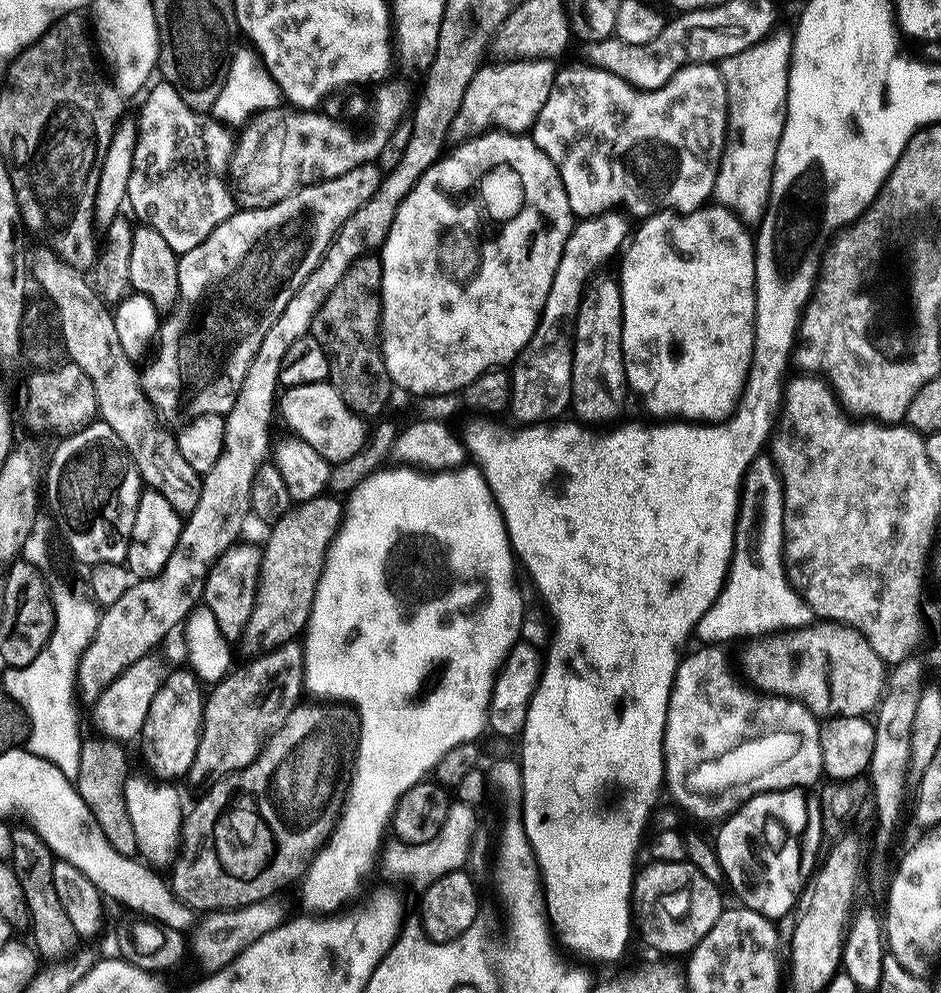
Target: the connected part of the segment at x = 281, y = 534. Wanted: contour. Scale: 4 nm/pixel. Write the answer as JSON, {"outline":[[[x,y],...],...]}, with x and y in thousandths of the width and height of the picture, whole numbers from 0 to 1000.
{"outline":[[[345,497],[318,505],[288,529],[289,537],[278,548],[270,614],[266,614],[266,626],[261,626],[261,634],[253,646],[260,662],[271,663],[278,657],[309,649],[326,633],[344,563],[361,533],[362,523],[362,505],[356,498]]]}

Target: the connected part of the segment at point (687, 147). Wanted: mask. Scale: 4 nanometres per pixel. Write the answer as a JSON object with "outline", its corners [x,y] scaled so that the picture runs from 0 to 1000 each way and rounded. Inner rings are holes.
{"outline":[[[729,64],[721,75],[712,79],[702,89],[694,93],[687,93],[682,89],[675,89],[661,79],[648,75],[639,68],[620,66],[621,68],[598,68],[591,75],[591,82],[587,84],[584,99],[580,99],[580,107],[572,111],[572,119],[565,124],[563,140],[573,149],[577,156],[582,158],[582,164],[591,168],[591,176],[599,188],[599,197],[606,203],[609,219],[624,220],[638,218],[641,213],[658,211],[668,219],[688,220],[700,213],[722,213],[724,216],[735,213],[739,209],[749,208],[757,197],[757,188],[763,175],[765,157],[769,154],[769,142],[774,132],[774,96],[769,81],[765,77],[764,67],[756,64]]]}

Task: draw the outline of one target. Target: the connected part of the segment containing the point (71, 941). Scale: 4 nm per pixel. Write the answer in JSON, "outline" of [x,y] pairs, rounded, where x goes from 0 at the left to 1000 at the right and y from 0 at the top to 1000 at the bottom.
{"outline":[[[23,834],[23,837],[19,836],[14,839],[11,868],[29,906],[32,940],[34,939],[33,950],[36,952],[39,964],[44,968],[51,967],[47,969],[71,968],[77,963],[74,961],[80,957],[81,950],[83,950],[75,925],[71,923],[70,916],[67,915],[66,908],[63,907],[62,900],[57,895],[57,866],[58,863],[47,846],[34,835]]]}

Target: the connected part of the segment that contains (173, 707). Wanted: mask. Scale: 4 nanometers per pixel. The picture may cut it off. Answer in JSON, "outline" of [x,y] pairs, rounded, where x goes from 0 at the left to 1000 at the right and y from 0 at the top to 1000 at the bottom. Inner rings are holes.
{"outline":[[[203,675],[183,677],[173,682],[168,699],[164,699],[164,707],[159,707],[159,715],[155,719],[155,727],[147,742],[147,750],[153,756],[153,765],[157,768],[156,776],[167,787],[187,788],[199,782],[202,771],[206,767],[206,759],[210,755],[213,732],[217,726],[218,702],[213,701],[214,686]]]}

